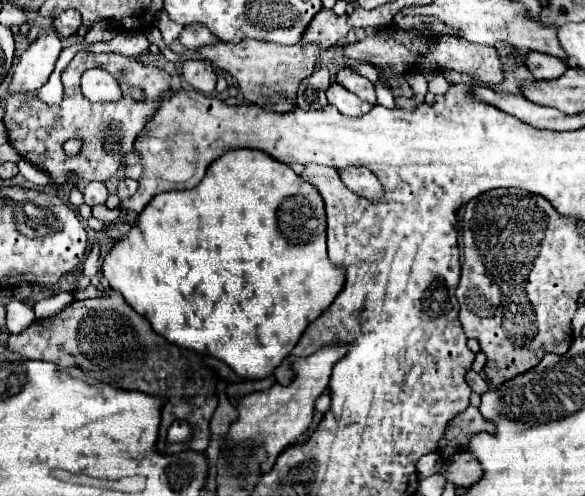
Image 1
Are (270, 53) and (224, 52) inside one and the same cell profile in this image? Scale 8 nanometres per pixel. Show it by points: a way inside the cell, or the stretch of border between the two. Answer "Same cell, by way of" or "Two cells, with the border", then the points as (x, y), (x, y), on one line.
Same cell, by way of (238, 63)

